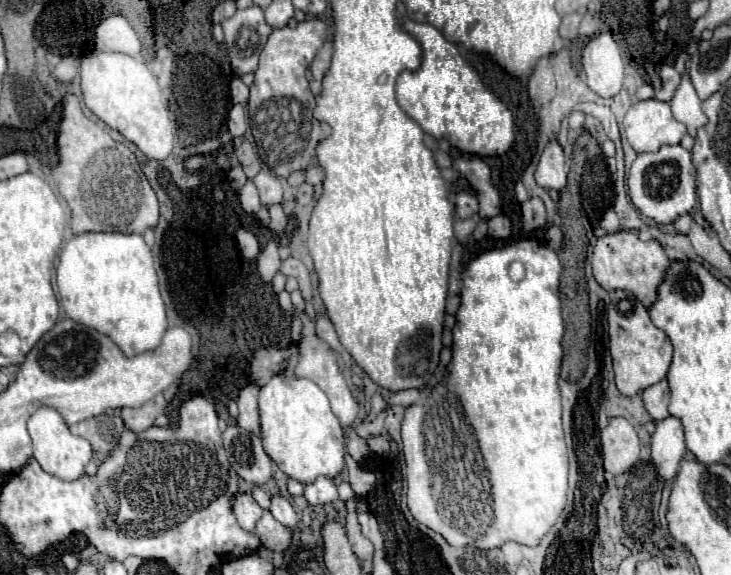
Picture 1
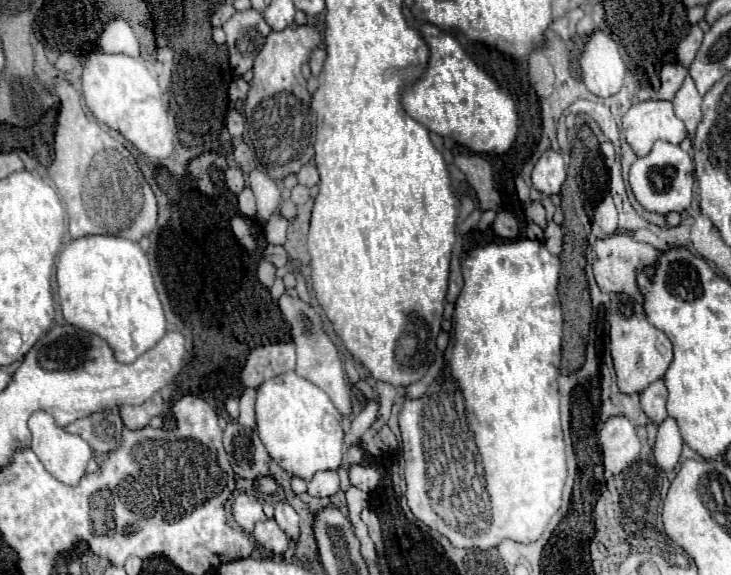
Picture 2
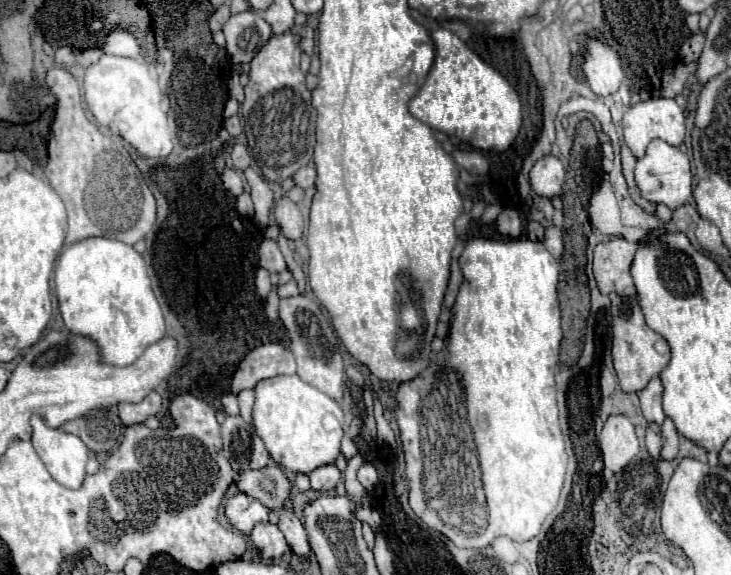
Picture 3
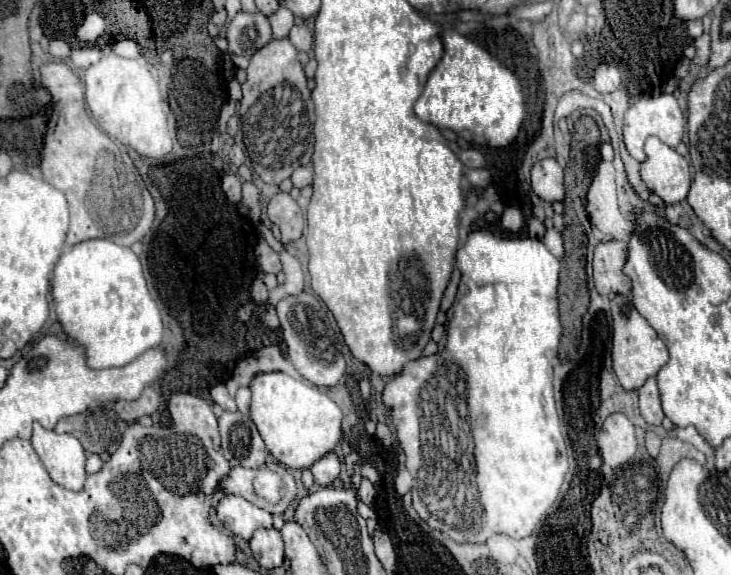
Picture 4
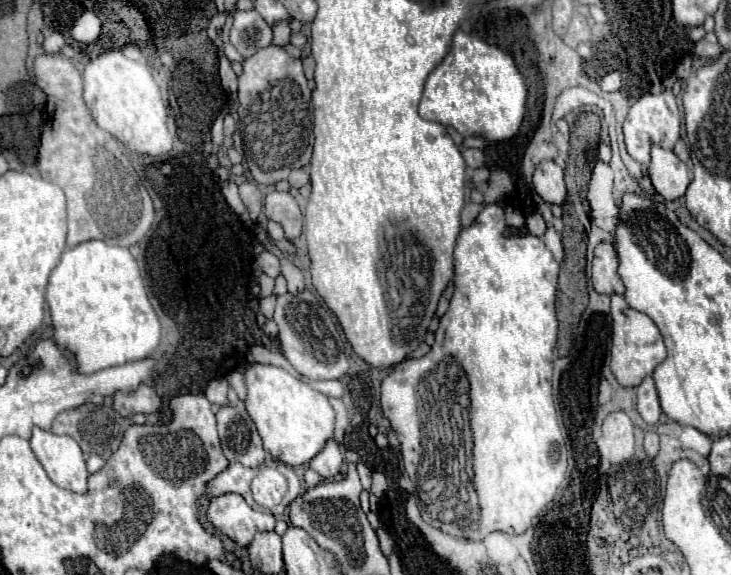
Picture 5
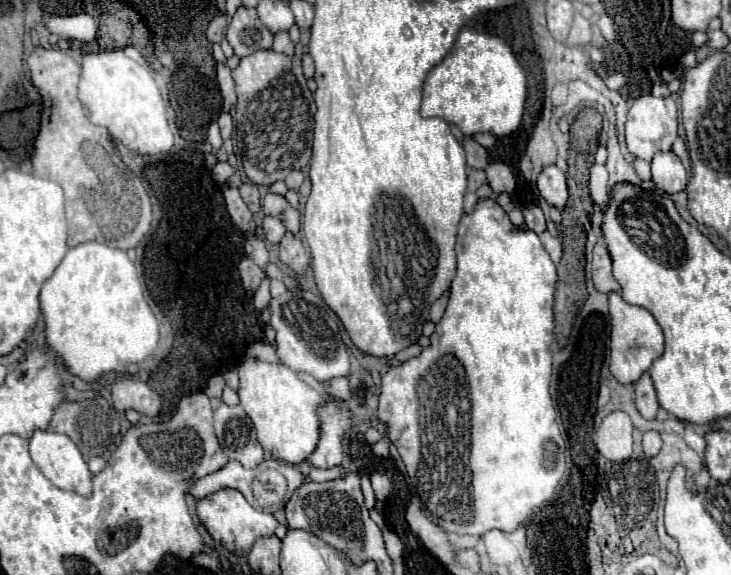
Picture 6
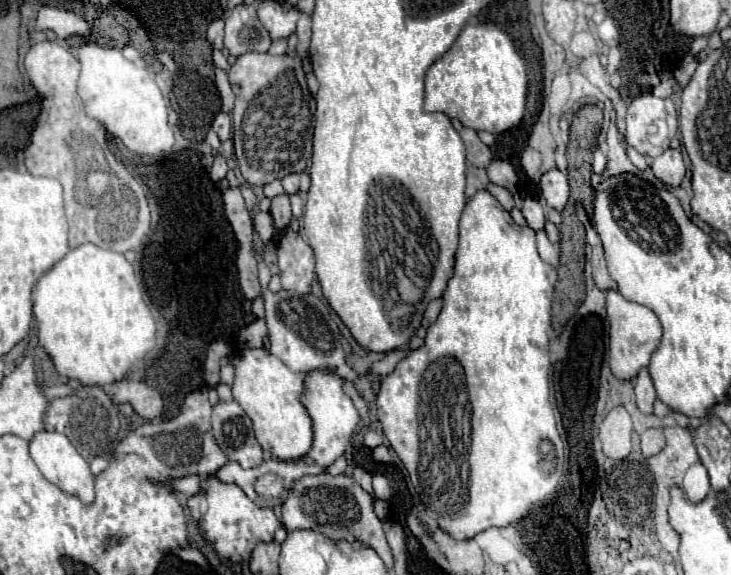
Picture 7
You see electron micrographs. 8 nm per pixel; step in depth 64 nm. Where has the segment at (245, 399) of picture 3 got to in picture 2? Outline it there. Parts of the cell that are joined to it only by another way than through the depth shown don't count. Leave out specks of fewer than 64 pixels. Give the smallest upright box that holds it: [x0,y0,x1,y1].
[238,388,256,428]

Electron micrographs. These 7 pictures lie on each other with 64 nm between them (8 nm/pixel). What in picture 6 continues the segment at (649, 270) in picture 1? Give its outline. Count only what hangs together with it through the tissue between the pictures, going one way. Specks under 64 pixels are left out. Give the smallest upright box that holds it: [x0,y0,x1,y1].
[592,240,620,292]

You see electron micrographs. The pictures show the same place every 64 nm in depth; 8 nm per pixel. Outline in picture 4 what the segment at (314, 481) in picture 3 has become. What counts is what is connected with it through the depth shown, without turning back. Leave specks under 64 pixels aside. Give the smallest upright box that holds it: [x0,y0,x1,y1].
[312,452,340,486]

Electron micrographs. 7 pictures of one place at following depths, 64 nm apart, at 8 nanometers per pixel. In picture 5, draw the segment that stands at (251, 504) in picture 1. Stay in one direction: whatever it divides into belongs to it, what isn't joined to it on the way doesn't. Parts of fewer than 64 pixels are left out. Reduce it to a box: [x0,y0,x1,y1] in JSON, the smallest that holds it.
[206,492,276,548]

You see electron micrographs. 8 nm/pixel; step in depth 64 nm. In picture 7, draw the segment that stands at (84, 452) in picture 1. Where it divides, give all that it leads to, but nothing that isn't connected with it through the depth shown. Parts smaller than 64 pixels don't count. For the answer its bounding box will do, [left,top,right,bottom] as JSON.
[30,430,94,504]

